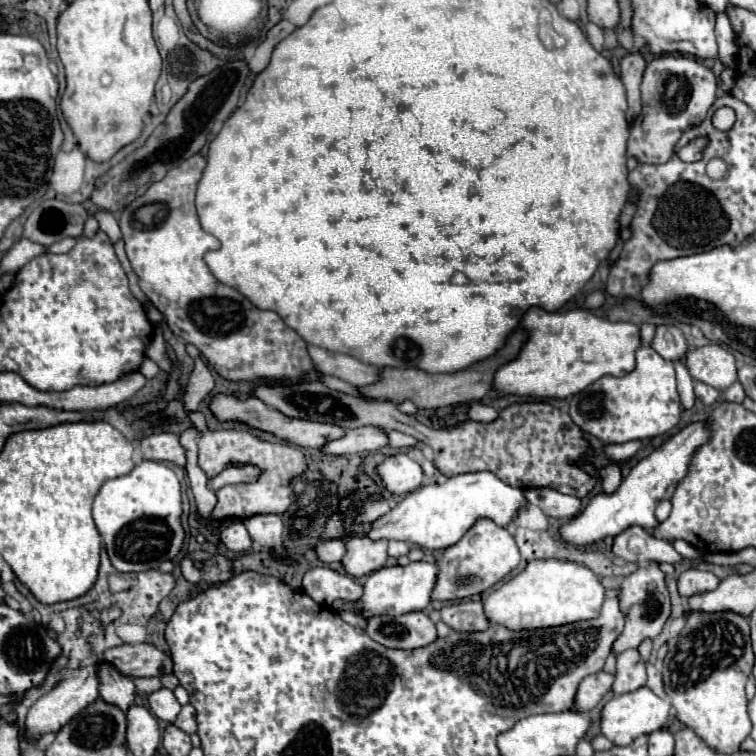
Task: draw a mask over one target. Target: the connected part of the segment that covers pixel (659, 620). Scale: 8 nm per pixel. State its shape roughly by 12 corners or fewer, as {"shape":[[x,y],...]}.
{"shape":[[658,563],[620,585],[626,625],[612,655],[654,639],[670,617]]}

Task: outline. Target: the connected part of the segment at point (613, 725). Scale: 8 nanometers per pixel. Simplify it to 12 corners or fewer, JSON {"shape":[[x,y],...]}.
{"shape":[[648,687],[612,697],[602,733],[614,745],[664,729],[672,705]]}

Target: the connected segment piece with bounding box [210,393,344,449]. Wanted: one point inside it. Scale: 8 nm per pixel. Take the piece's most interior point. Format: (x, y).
(255, 413)

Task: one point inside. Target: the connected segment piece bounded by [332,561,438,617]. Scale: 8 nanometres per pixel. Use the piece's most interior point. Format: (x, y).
(396, 590)

